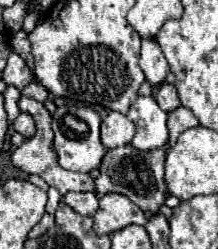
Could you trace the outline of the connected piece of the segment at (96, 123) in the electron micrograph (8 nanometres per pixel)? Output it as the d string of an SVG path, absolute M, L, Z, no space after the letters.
M62 103L56 107L52 119L54 149L58 153L60 167L80 173L90 173L96 169L106 153L106 147L100 143L100 115L82 103Z

